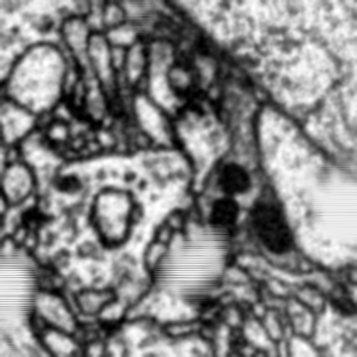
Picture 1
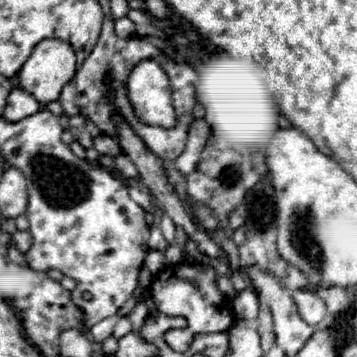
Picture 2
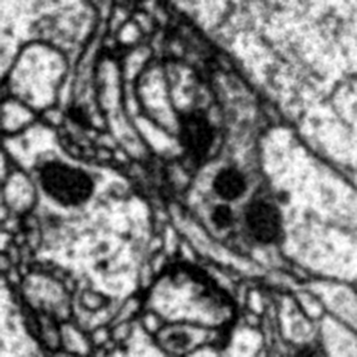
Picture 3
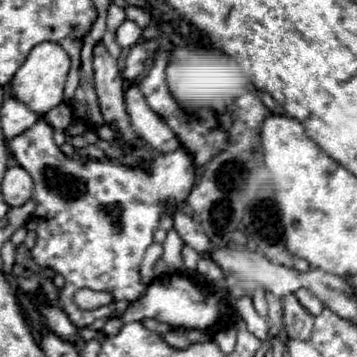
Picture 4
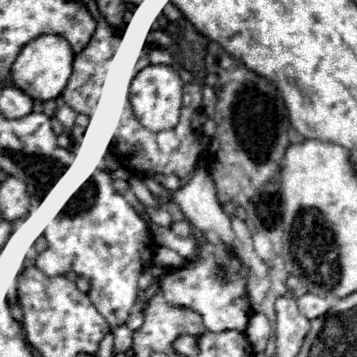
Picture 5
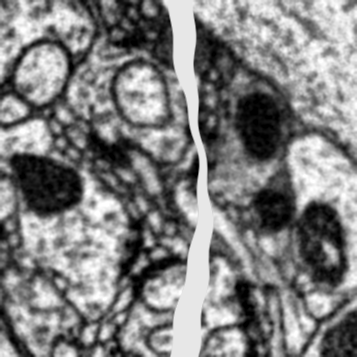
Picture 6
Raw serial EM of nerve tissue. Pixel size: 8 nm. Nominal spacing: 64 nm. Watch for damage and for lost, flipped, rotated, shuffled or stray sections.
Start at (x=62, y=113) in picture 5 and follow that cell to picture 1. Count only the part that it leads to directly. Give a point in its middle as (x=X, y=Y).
(x=12, y=0)

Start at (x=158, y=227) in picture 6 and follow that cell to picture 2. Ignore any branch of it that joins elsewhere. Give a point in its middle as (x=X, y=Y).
(x=168, y=229)

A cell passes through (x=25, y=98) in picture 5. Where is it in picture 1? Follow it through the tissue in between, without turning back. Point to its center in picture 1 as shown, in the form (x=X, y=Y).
(x=16, y=122)

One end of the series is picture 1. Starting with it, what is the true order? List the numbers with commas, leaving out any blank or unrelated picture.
1, 4, 3, 2, 6, 5

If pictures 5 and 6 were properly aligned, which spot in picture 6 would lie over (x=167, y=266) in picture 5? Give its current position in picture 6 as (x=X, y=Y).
(x=149, y=262)

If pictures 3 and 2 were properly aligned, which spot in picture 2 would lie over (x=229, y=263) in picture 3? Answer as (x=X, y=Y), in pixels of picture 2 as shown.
(x=227, y=263)

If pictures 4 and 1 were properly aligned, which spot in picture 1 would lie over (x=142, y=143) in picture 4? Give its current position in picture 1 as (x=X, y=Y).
(x=145, y=139)

